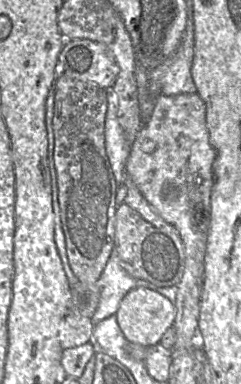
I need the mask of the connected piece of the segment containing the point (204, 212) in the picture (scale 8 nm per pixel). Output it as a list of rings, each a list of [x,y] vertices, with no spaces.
[[[198,93],[159,95],[149,121],[144,124],[132,142],[126,162],[125,174],[134,183],[153,209],[179,233],[185,254],[185,267],[181,281],[176,286],[178,300],[176,316],[172,328],[176,342],[171,352],[179,349],[192,349],[199,341],[197,334],[200,299],[204,276],[204,257],[210,225],[210,197],[213,185],[213,165],[215,150],[210,144],[206,122],[206,106]]]

